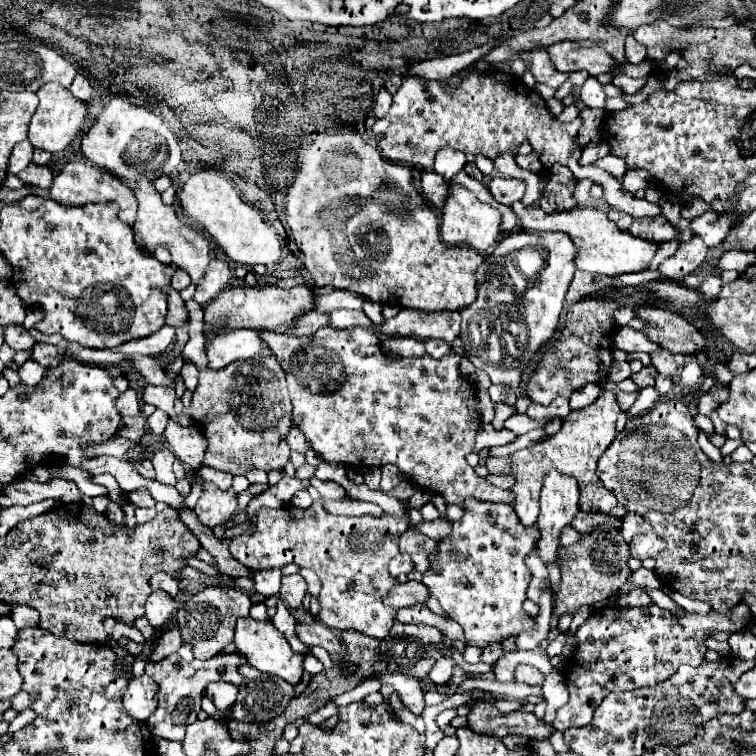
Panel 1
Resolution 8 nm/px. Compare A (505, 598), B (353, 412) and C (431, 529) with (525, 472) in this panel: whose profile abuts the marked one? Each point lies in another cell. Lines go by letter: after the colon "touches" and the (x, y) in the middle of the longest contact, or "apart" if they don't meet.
A: touches (520, 519)
B: touches (511, 496)
C: apart

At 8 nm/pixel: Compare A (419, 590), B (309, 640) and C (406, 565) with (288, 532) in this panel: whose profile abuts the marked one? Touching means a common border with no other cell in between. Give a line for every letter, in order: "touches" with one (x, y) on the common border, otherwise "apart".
A: touches (384, 594)
B: touches (327, 626)
C: touches (388, 566)

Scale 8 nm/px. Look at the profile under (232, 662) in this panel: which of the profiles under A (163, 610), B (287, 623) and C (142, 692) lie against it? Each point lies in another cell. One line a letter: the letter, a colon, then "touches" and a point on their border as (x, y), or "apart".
A: apart
B: apart
C: touches (155, 694)

